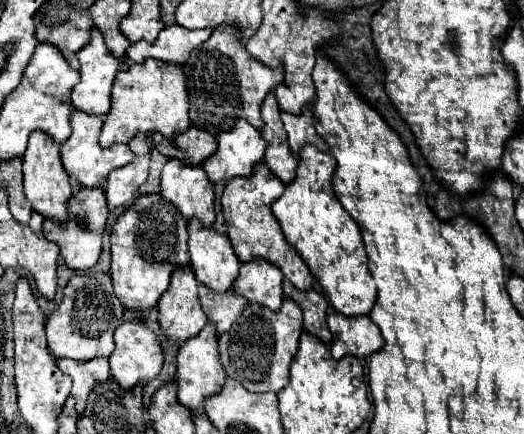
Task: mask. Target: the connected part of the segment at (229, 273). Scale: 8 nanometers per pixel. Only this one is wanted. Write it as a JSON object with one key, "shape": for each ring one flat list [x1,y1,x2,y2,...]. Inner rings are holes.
{"shape":[[198,219,188,223,190,261,198,283,224,293,232,289,238,275,240,261,232,249,228,235,212,227,204,227]]}

